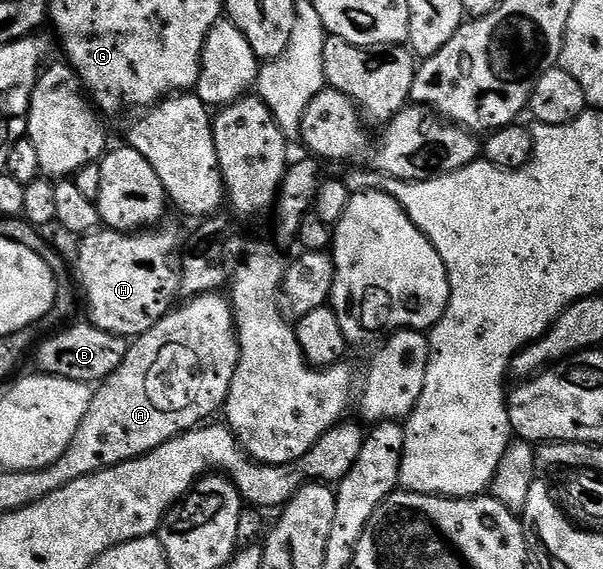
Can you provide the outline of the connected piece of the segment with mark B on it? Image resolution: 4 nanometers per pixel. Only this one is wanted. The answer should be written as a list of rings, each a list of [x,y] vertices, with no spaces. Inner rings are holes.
[[[83,320],[77,326],[65,325],[65,330],[52,334],[44,343],[37,345],[34,350],[39,373],[49,374],[55,378],[69,378],[89,384],[99,384],[115,372],[126,360],[129,339],[106,332],[93,326],[91,321]],[[40,346],[40,347],[39,347]]]

